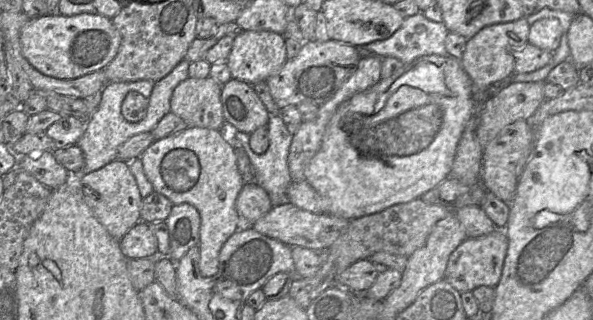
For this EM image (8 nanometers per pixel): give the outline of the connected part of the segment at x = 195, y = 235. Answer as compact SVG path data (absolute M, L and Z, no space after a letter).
M191 204L173 205L165 222L170 240L168 257L176 263L190 248L199 247L200 214Z

